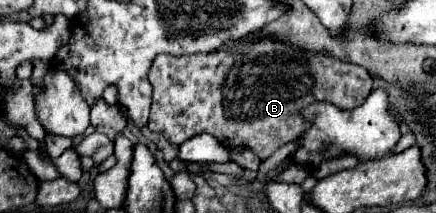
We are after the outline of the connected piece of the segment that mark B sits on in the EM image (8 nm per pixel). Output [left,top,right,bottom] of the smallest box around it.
[148,39,374,161]

